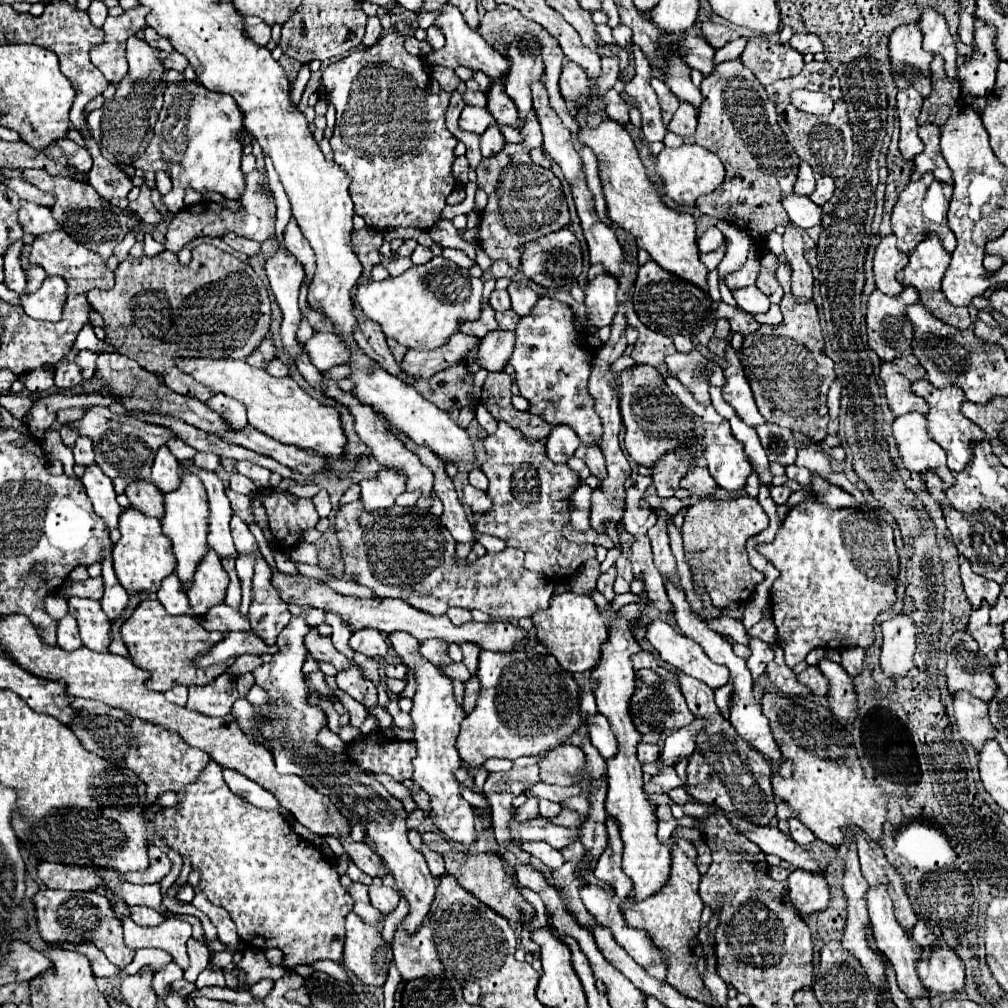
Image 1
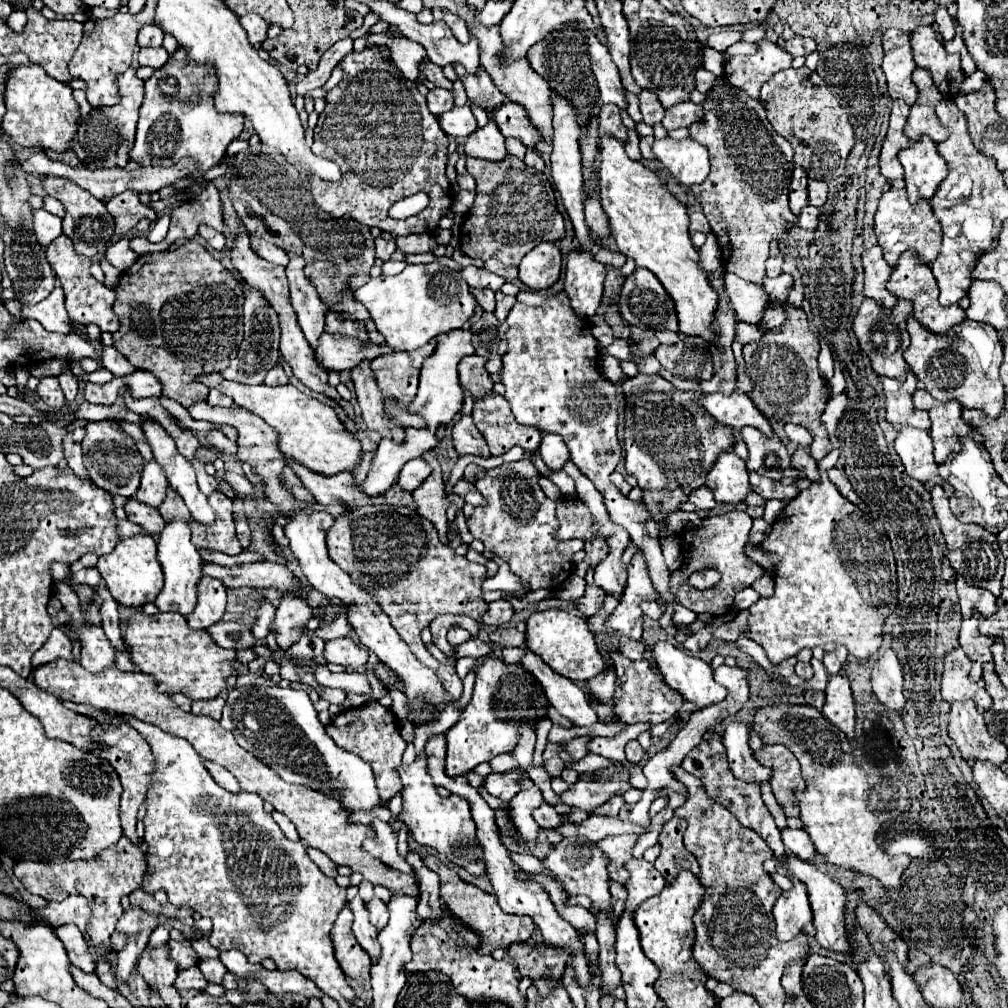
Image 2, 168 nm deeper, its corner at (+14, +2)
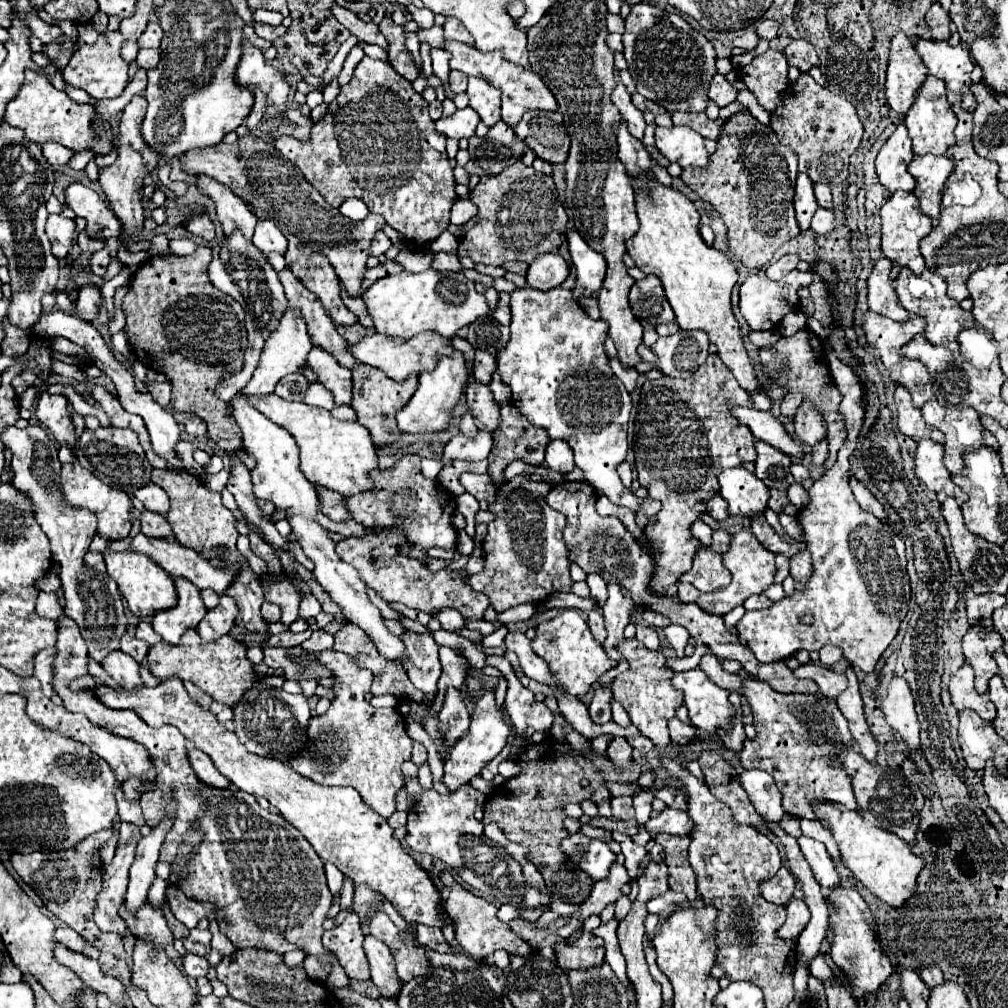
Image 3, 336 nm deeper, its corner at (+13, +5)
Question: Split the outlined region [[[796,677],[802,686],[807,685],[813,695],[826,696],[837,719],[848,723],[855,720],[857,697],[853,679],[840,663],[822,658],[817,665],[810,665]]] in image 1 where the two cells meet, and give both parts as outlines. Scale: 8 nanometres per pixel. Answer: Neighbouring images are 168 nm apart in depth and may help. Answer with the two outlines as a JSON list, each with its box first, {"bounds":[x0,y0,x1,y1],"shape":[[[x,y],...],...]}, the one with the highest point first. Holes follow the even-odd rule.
[{"bounds":[816,658,857,723],"shape":[[[822,658],[816,668],[829,681],[826,698],[831,712],[837,719],[852,723],[857,717],[857,697],[852,676],[849,676],[840,663],[829,658]]]},{"bounds":[796,665,829,697],"shape":[[[810,665],[796,677],[802,686],[807,685],[807,688],[810,689],[810,693],[813,695],[819,695],[821,697],[827,695],[827,691],[829,691],[829,681],[826,676],[820,672],[819,668],[816,668],[816,665]]]}]

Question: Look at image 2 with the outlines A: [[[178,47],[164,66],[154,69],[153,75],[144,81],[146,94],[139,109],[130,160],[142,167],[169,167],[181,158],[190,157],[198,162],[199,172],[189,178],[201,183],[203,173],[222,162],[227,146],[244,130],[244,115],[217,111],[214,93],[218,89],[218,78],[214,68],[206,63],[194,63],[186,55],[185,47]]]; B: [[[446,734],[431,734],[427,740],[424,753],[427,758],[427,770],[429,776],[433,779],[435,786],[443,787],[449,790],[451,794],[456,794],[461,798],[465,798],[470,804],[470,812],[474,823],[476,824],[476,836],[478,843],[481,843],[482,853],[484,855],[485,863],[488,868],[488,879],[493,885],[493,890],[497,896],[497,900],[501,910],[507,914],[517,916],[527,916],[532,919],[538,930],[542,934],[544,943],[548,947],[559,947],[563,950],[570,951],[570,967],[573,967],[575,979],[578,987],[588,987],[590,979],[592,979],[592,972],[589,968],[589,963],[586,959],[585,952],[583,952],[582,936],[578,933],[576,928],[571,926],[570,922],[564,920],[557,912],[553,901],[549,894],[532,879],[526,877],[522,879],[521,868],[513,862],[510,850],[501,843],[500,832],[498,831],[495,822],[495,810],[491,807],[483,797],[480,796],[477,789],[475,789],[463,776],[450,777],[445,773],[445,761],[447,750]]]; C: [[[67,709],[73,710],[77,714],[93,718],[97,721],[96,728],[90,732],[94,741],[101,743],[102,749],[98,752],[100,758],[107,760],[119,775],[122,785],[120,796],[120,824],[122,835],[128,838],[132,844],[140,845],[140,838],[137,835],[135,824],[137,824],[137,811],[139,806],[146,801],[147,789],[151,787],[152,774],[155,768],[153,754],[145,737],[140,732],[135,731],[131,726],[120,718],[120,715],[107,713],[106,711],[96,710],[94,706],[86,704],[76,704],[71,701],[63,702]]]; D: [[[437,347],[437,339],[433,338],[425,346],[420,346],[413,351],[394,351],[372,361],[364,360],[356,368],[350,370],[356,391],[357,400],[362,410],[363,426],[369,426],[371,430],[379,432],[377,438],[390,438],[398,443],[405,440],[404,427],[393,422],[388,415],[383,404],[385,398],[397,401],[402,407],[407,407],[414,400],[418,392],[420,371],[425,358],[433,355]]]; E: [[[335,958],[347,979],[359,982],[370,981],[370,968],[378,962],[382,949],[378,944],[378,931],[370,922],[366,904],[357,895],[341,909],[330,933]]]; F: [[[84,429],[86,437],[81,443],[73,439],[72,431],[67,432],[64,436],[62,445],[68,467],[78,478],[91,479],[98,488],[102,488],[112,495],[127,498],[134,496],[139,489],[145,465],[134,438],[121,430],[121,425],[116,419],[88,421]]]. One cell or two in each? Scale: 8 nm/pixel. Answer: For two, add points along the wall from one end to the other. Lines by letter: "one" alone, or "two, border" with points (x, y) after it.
A: one
B: one
C: one
D: two, border (370, 361), (369, 367), (375, 378), (376, 386), (385, 397)
E: two, border (347, 903), (353, 915), (351, 924), (353, 935), (372, 963)
F: two, border (81, 443), (81, 460), (88, 478)

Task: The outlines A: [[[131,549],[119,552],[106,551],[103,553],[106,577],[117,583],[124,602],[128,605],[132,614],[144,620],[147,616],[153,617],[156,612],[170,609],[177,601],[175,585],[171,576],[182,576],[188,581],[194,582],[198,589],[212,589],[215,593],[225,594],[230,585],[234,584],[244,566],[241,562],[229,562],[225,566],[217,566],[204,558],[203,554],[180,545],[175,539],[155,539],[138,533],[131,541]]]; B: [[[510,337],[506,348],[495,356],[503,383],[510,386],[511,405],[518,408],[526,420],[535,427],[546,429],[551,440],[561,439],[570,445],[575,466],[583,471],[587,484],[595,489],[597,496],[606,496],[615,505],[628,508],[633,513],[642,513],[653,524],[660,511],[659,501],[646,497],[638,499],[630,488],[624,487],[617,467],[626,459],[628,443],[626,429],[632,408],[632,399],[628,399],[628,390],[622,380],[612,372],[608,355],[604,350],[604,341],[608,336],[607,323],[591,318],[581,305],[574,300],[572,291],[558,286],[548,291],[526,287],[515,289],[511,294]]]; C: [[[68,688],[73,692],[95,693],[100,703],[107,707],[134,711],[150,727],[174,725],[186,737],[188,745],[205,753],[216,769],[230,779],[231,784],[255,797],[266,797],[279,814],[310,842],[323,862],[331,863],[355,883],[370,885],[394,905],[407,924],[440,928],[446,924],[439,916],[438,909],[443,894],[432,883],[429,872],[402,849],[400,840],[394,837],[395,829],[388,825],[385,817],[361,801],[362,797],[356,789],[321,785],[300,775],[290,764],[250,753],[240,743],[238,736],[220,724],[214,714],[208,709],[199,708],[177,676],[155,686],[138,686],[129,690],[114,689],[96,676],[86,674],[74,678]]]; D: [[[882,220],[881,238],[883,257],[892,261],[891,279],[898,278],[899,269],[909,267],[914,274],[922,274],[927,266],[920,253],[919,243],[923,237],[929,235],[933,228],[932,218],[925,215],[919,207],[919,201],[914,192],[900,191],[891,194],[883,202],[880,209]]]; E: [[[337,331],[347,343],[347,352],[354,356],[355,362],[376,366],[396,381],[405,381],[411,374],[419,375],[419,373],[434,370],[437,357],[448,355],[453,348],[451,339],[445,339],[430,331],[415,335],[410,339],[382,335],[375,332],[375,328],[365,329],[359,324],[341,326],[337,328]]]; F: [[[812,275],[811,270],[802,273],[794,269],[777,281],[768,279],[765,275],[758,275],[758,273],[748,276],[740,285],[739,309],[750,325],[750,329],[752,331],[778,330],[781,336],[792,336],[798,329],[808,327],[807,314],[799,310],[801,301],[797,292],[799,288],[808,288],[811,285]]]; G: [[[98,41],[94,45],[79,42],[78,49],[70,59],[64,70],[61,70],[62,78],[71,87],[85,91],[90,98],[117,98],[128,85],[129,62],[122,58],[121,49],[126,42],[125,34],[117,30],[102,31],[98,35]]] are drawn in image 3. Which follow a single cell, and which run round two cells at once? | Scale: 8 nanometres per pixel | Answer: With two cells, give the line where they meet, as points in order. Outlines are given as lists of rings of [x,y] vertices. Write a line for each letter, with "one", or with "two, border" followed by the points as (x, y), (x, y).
A: two, border (130, 549), (145, 553), (171, 575)
B: one
C: one
D: one
E: two, border (375, 332), (364, 334), (354, 341), (347, 343)
F: two, border (798, 310), (790, 310), (777, 323), (776, 329)
G: one

